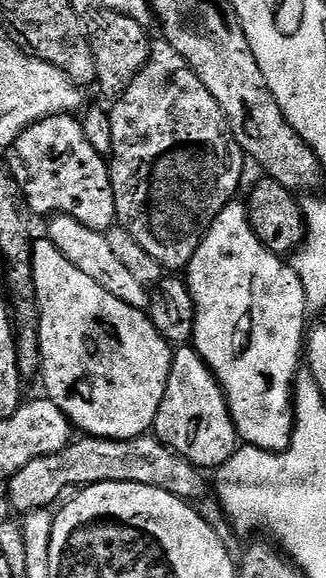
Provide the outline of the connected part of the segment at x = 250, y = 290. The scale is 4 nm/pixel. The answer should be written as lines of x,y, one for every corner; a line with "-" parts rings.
234,200
220,213
218,220
214,220
210,232
186,267
186,281
196,305
192,342
228,398
239,441
258,450
273,452
284,450
292,442
294,383
306,350
304,317
310,313
302,280
295,269
284,262
287,261
281,255
270,252
262,240
258,240
248,219
247,205

